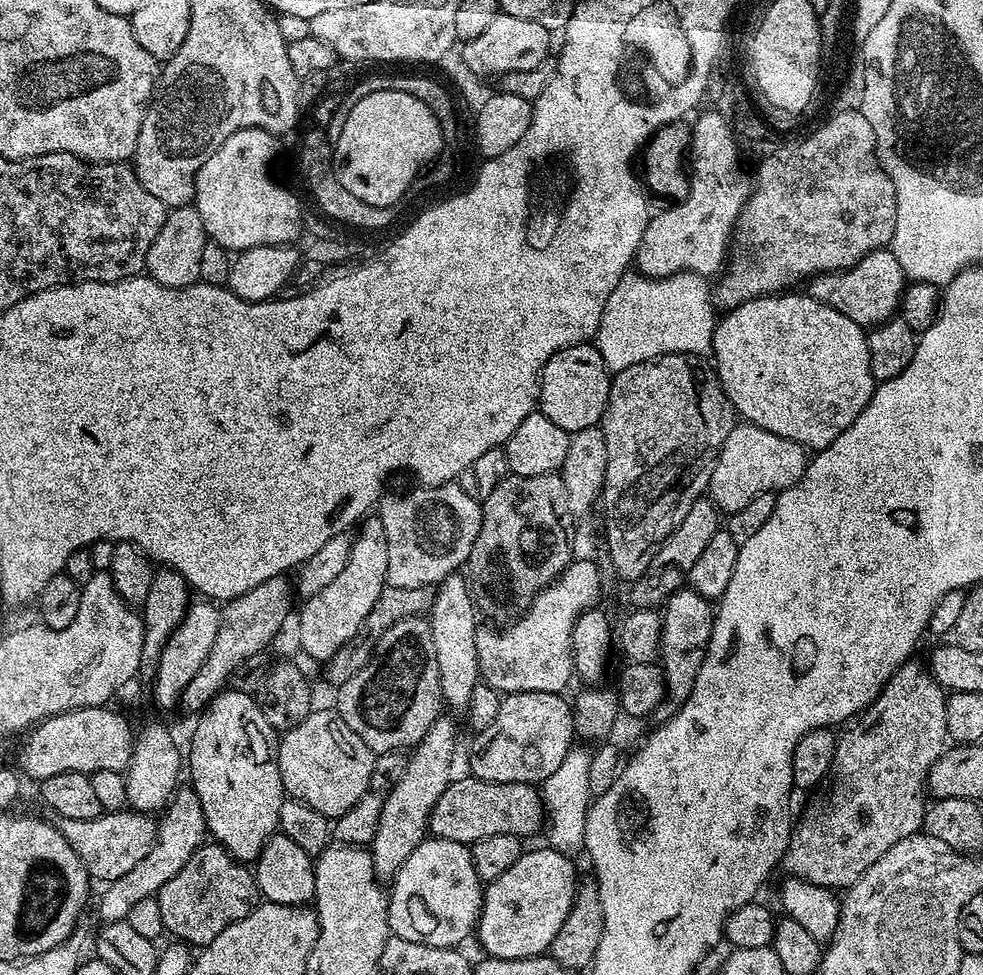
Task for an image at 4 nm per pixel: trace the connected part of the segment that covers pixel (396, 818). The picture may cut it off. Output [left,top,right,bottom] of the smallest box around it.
[370,714,456,878]

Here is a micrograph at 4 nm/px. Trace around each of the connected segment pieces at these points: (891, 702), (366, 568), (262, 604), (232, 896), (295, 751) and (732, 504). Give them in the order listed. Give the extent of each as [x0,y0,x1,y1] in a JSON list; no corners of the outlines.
[[782,663,949,890],[300,514,387,662],[179,575,294,714],[158,842,262,946],[278,707,377,822],[707,422,809,513]]

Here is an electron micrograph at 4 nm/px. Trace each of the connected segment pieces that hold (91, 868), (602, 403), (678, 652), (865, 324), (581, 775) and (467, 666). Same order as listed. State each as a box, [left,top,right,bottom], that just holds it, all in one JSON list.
[[55,810,157,882],[539,343,612,434],[658,586,713,705],[806,248,906,330],[542,746,593,854],[427,574,481,709]]

